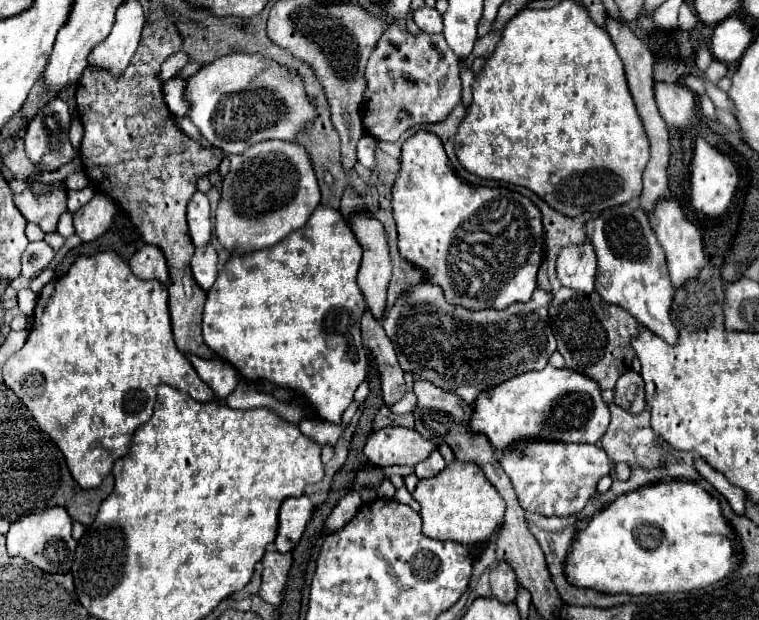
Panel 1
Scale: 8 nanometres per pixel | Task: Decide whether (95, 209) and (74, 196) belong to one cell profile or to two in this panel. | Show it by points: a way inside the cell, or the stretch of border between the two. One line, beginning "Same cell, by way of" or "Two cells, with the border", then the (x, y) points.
Two cells, with the border (73, 215), (78, 210), (80, 210), (80, 208), (83, 208), (85, 206), (85, 203), (88, 203), (91, 200), (91, 197), (95, 196), (95, 193)

